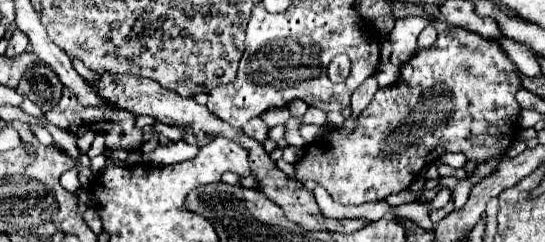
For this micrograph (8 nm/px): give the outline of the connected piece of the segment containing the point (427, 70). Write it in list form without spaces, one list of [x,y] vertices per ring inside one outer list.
[[[467,29],[445,31],[437,35],[433,45],[417,49],[411,61],[415,61],[415,65],[407,63],[403,67],[399,85],[375,93],[351,137],[331,129],[307,147],[301,163],[297,163],[297,181],[319,183],[341,205],[361,205],[367,201],[381,201],[391,193],[407,189],[421,175],[425,165],[433,163],[441,153],[461,151],[467,159],[481,163],[503,155],[513,145],[521,113],[515,95],[523,85],[517,65],[495,39],[485,39]]]

